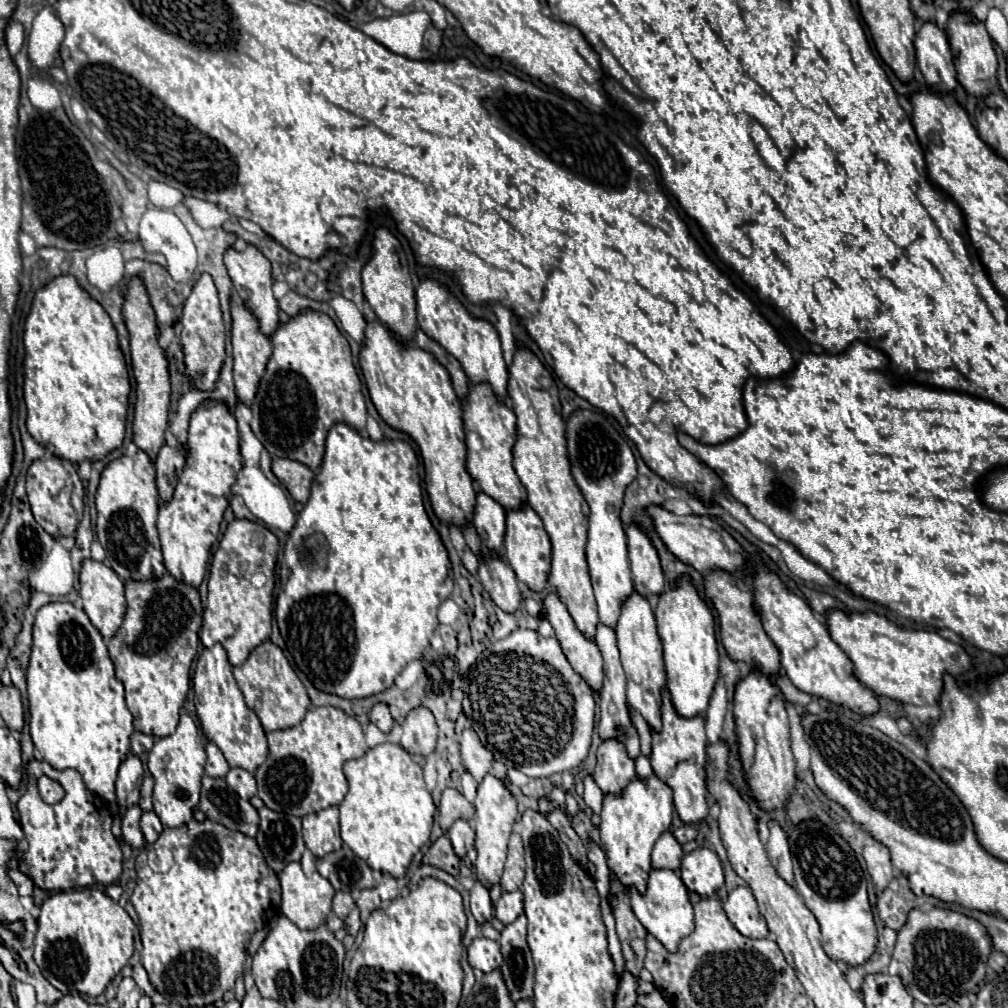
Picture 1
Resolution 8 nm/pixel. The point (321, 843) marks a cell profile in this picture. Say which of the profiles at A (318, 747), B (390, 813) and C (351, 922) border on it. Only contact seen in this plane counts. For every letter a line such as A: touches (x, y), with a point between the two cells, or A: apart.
A: touches (320, 809)
B: touches (339, 825)
C: apart

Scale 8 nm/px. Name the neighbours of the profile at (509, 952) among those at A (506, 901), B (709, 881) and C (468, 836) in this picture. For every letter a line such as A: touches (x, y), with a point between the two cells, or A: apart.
A: touches (515, 919)
B: apart
C: apart

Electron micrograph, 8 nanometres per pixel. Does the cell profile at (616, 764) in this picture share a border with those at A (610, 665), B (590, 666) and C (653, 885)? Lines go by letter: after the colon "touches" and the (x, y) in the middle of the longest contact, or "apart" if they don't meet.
A: touches (623, 743)
B: apart
C: apart

